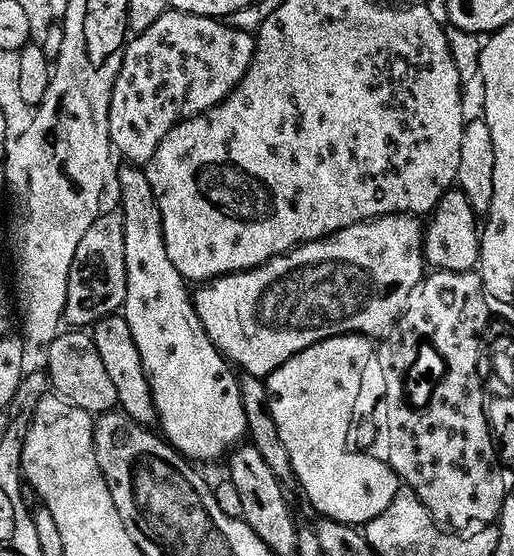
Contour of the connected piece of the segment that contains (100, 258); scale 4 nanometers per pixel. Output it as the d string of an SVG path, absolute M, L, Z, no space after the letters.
M104 212L93 223L93 227L85 231L85 239L81 239L81 247L77 247L73 271L69 271L66 324L71 327L94 327L101 319L116 316L126 298L123 218L118 212Z

